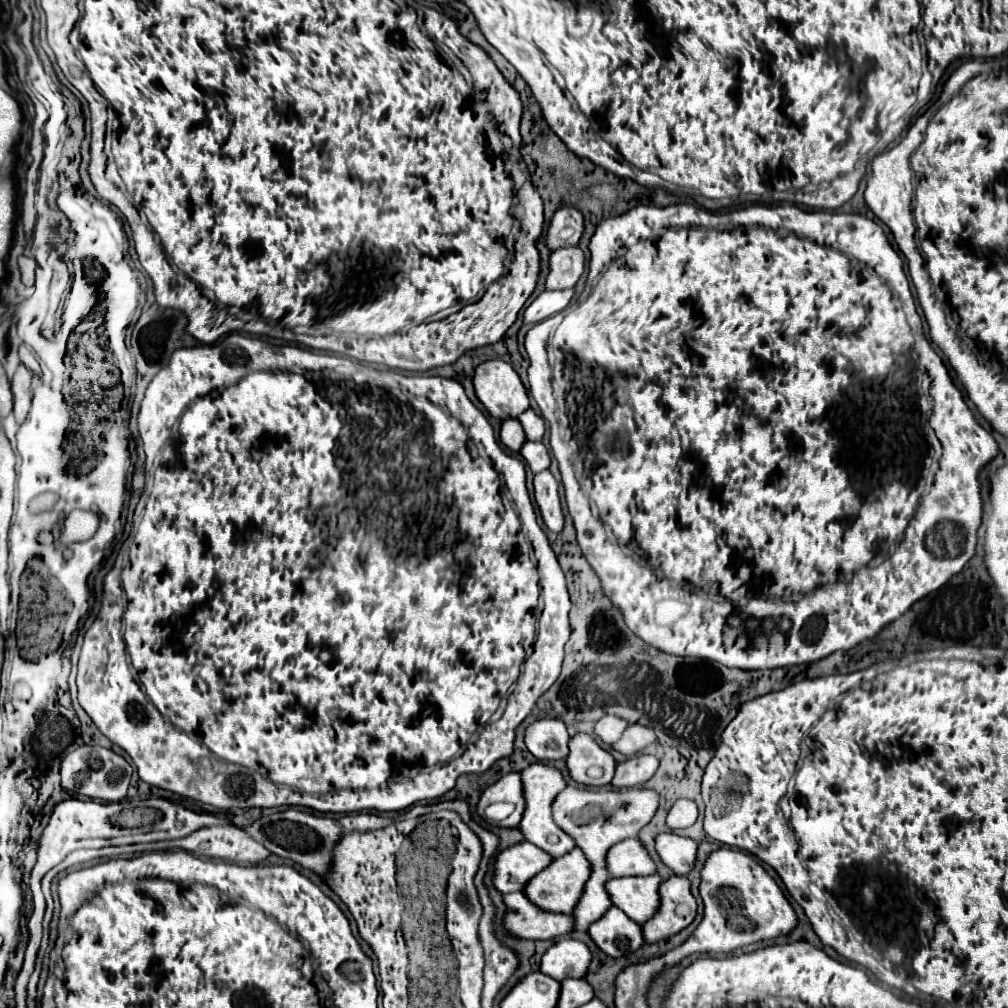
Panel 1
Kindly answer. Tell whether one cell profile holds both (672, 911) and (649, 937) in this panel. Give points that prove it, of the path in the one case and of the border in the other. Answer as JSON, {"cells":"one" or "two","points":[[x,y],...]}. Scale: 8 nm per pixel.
{"cells":"one","points":[[656,921]]}

